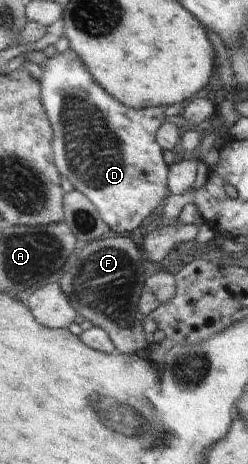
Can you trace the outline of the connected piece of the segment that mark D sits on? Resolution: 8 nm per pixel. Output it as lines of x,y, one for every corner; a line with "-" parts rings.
70,49
49,57
41,68
40,99
52,125
52,157
60,177
66,177
92,201
113,232
136,229
168,196
169,166
155,138
164,122
164,107
134,109
122,105
92,79

